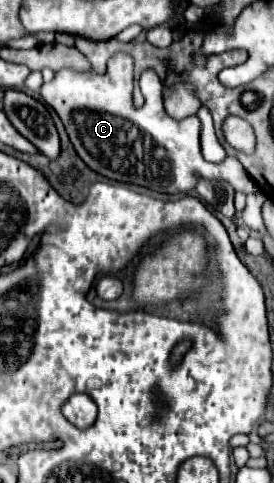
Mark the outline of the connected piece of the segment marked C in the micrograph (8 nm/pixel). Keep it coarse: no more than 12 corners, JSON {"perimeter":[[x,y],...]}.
{"perimeter":[[60,69],[40,87],[78,157],[112,181],[170,195],[224,179],[198,117],[132,105],[110,71]]}

